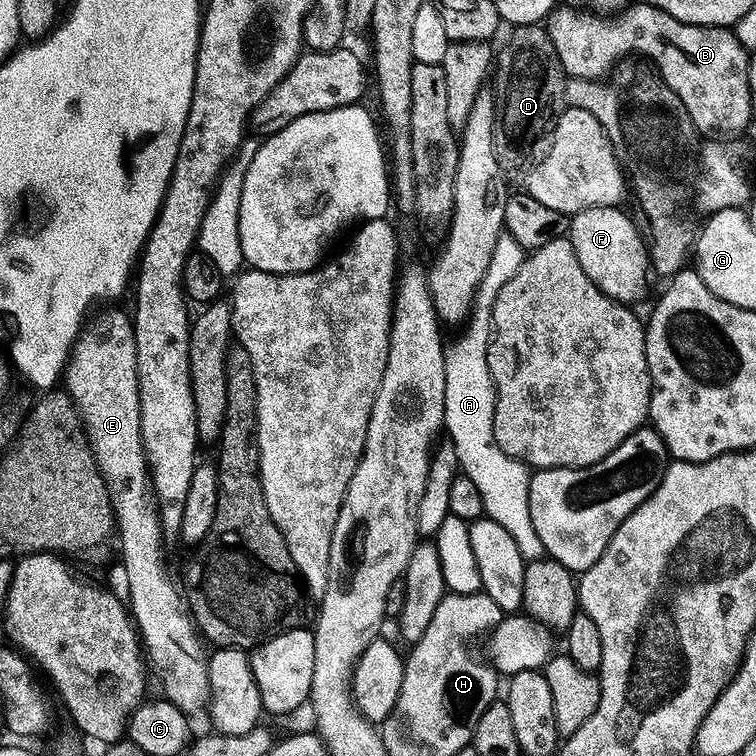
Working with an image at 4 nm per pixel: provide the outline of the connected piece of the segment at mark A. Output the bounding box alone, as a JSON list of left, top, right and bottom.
[443,232,545,561]

